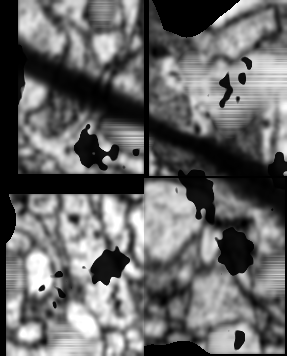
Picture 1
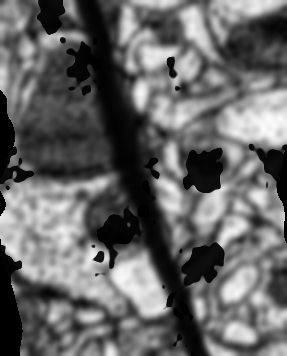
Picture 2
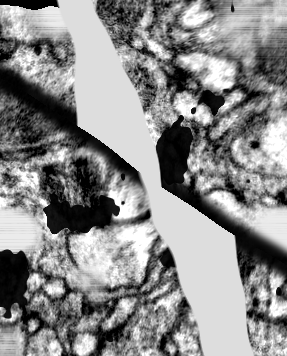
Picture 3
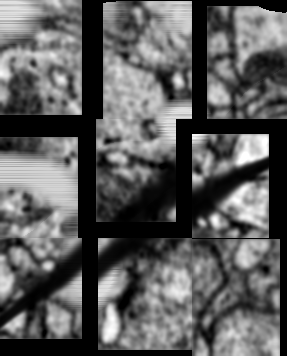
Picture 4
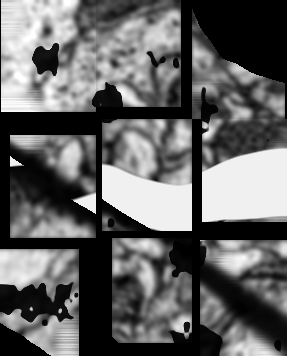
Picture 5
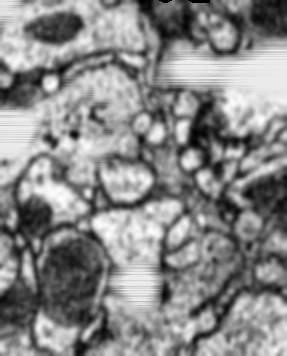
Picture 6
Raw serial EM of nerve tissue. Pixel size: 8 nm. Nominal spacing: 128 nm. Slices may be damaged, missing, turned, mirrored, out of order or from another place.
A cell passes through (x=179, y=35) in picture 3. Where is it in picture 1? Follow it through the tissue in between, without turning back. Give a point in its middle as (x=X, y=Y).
(x=105, y=45)

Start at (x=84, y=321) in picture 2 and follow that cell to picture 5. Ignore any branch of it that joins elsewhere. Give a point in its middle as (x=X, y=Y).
(x=240, y=263)

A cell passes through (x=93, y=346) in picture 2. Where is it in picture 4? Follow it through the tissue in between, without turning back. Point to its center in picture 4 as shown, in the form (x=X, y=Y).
(x=61, y=321)

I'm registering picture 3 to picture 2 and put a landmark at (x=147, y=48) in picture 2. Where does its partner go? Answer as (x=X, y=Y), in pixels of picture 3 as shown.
(x=184, y=36)

